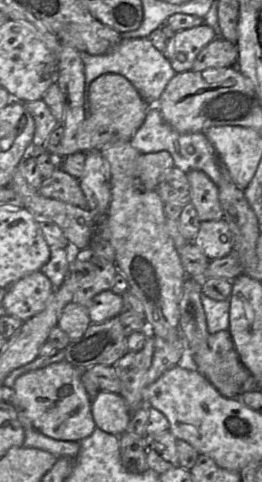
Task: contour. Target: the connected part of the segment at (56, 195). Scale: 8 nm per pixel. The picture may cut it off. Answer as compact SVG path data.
M61 164L50 177L42 181L38 191L44 197L87 209L88 204L80 187L80 180L65 172Z

